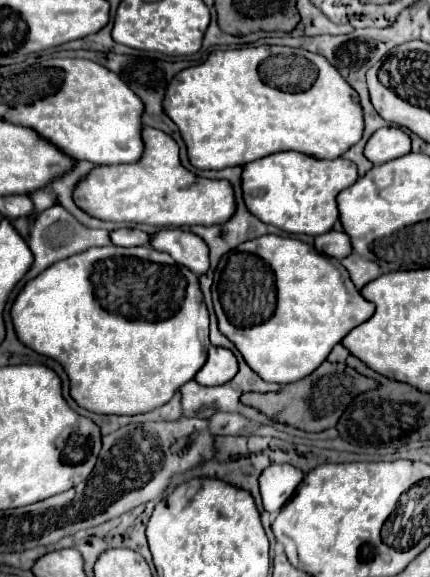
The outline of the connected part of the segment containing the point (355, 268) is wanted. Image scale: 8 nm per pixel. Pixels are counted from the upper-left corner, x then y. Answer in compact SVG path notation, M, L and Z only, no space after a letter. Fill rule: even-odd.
M357 252L349 254L347 260L343 260L341 264L349 270L353 284L355 284L359 290L361 290L365 284L369 284L371 280L375 280L375 278L381 276L379 264L371 264L371 260L363 260L363 256L359 256Z

